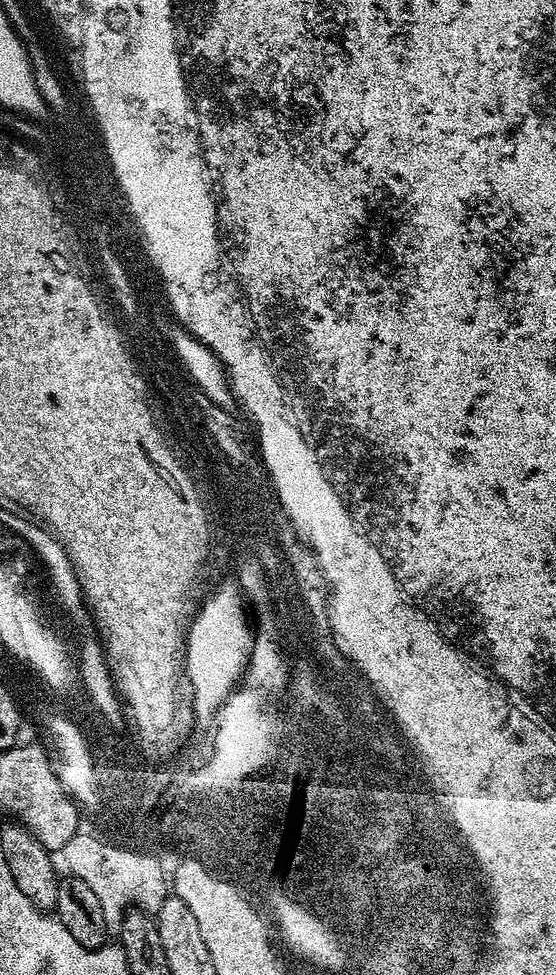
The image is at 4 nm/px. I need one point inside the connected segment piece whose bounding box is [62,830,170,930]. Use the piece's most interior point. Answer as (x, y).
(119, 879)

